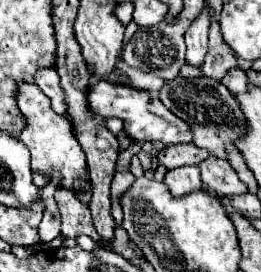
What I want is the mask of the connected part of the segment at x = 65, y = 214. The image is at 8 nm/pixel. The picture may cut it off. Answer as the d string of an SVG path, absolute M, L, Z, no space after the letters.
M58 187L54 193L54 199L58 203L58 211L62 215L62 235L64 237L78 237L88 235L98 245L102 245L102 237L96 233L90 211L70 193L66 187Z

